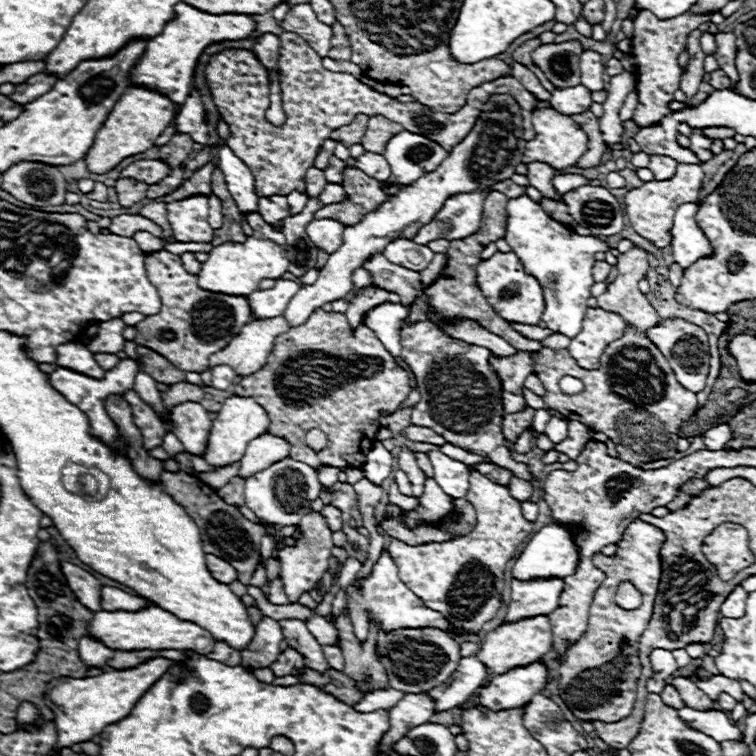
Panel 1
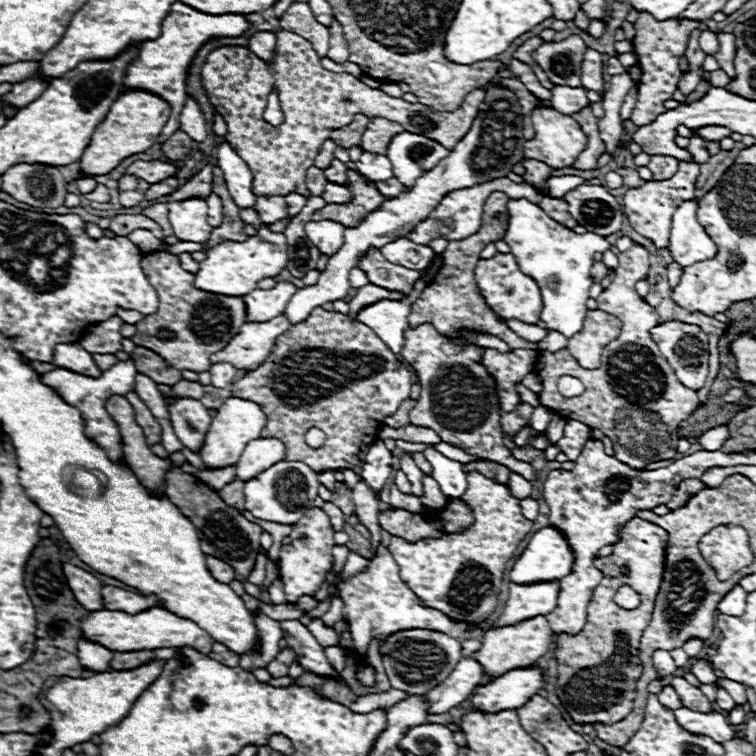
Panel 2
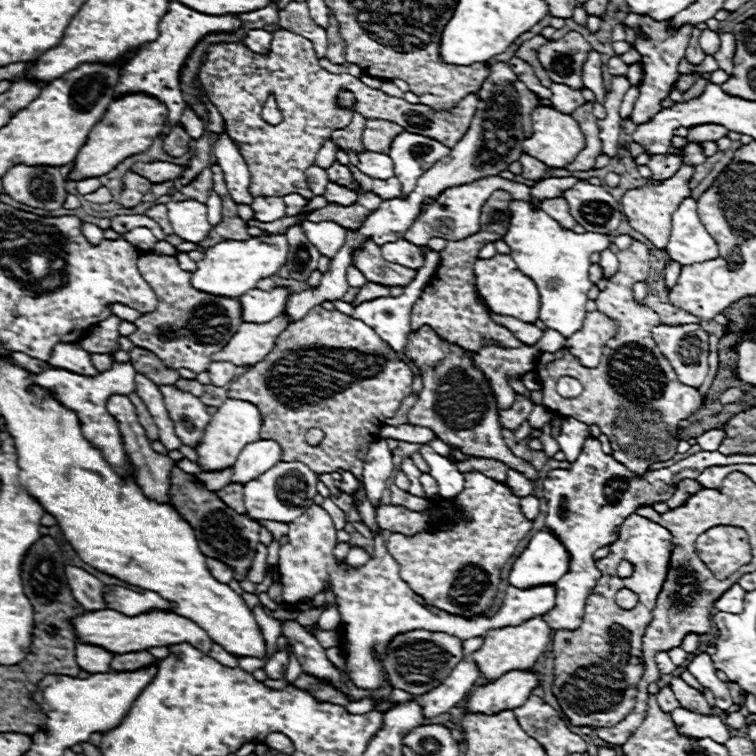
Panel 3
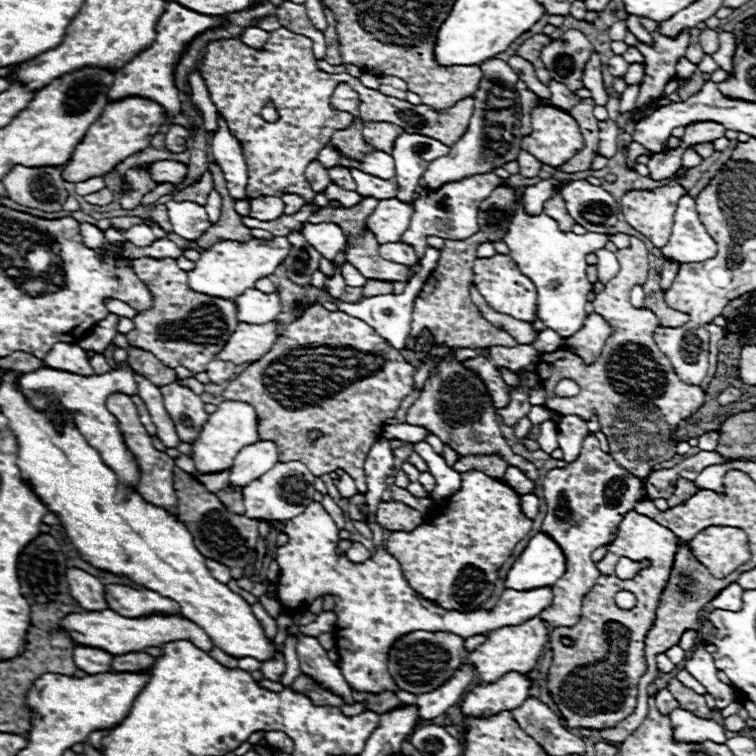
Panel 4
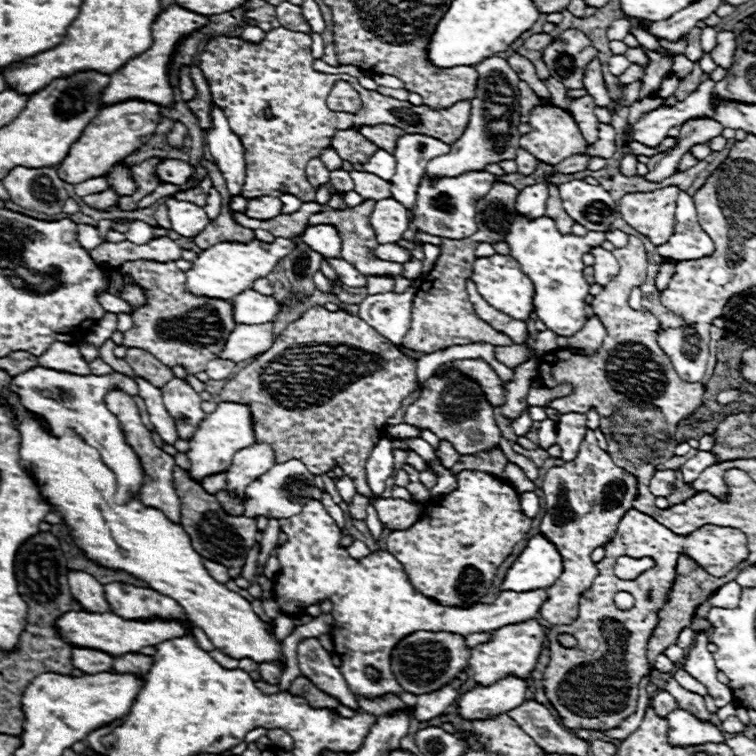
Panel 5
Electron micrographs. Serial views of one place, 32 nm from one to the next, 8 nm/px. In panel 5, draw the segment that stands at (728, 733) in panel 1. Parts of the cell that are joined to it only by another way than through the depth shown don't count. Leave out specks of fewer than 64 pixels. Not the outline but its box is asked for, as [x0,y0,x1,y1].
[668,710,724,746]

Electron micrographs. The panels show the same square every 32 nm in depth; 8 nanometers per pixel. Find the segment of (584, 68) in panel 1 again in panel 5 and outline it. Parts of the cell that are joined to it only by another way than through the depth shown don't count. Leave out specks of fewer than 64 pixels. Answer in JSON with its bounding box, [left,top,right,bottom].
[584,58,612,106]

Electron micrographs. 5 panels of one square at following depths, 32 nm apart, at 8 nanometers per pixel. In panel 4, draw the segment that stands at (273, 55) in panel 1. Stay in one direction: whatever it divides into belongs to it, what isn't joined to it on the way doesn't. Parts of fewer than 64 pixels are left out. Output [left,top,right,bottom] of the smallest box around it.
[240,26,268,48]

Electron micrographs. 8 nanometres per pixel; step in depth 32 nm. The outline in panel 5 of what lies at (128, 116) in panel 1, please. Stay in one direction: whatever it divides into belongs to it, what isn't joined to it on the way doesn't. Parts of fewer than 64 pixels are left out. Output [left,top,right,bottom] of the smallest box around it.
[56,100,160,184]

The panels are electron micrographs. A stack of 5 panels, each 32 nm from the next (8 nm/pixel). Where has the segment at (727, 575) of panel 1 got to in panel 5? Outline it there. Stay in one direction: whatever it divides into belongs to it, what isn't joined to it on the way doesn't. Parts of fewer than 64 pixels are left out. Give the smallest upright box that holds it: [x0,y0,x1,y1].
[542,508,746,730]

